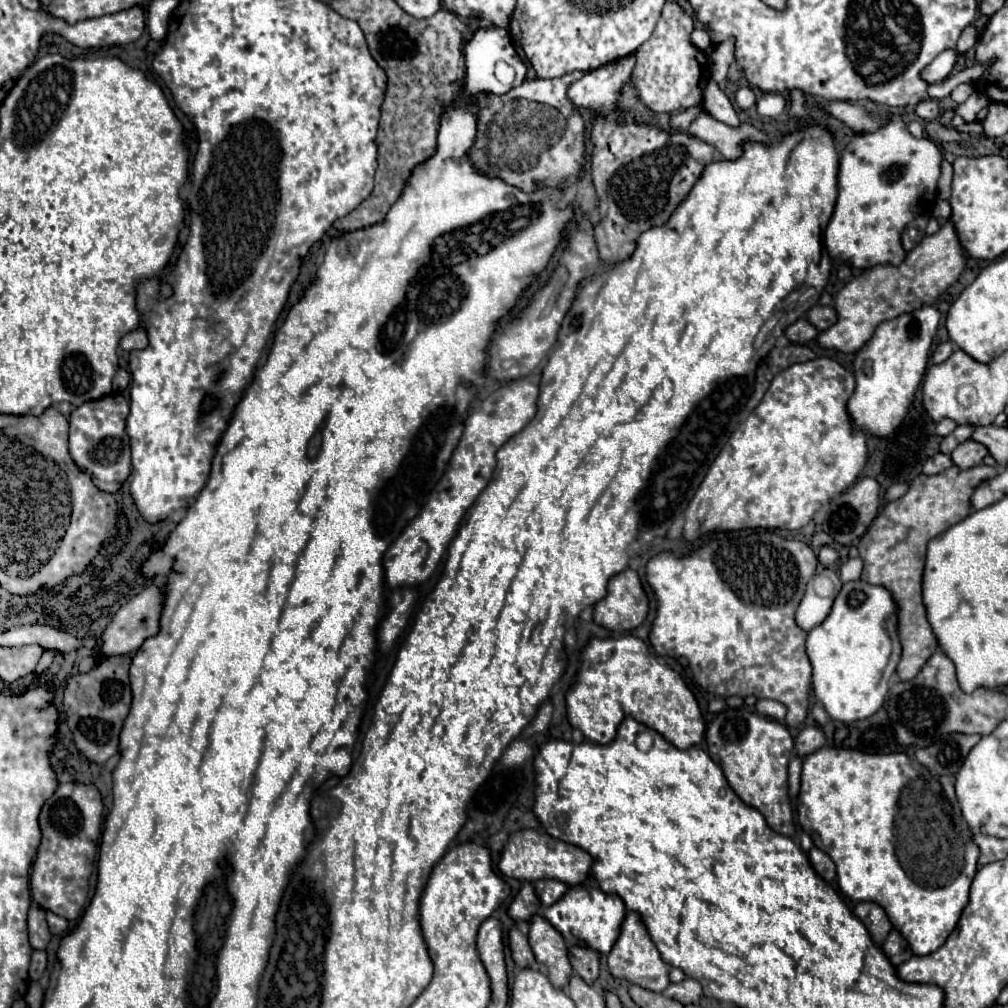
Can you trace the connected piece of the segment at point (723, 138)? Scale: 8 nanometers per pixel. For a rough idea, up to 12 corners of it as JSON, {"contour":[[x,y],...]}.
{"contour":[[705,111],[692,136],[713,145],[723,159],[739,157],[739,141],[765,135],[747,123],[737,129]]}

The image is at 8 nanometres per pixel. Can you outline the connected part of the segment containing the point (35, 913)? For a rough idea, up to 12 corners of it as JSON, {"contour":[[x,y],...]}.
{"contour":[[29,909],[29,941],[33,949],[45,949],[51,933],[45,911]]}

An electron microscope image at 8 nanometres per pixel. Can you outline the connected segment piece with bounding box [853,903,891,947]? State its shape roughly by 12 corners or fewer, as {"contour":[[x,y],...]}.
{"contour":[[857,903],[853,915],[881,947],[891,931],[887,915],[875,903]]}

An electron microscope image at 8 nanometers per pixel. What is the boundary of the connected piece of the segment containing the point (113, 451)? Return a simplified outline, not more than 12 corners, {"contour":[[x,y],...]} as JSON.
{"contour":[[113,393],[69,417],[75,465],[107,493],[131,473],[129,401]]}

